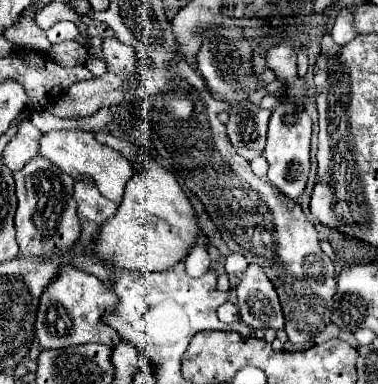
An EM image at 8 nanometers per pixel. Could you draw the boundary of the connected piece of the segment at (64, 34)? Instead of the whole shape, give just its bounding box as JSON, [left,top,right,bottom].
[49,21,79,43]

